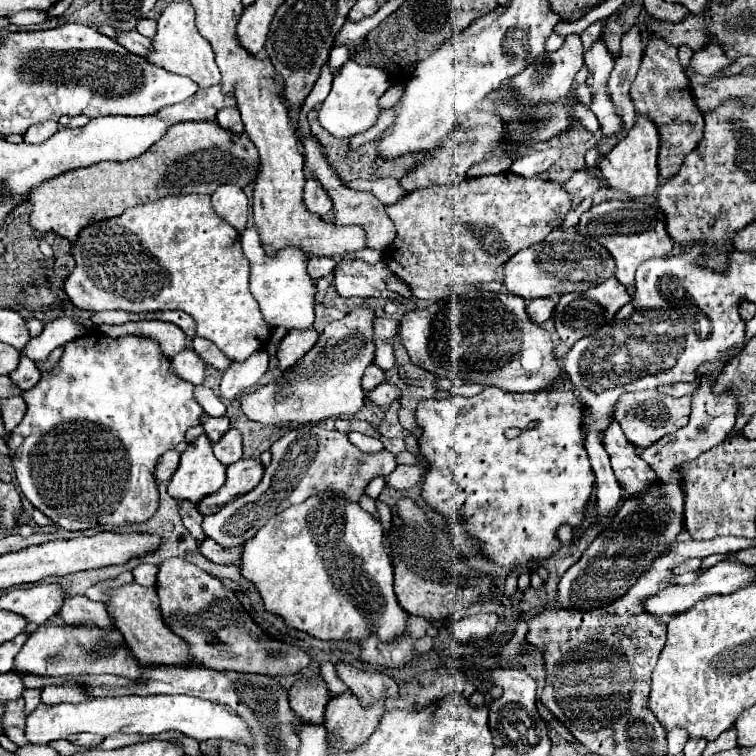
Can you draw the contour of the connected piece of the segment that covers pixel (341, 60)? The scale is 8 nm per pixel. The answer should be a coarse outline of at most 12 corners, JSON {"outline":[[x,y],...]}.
{"outline":[[344,45],[332,49],[332,69],[336,73],[348,59]]}

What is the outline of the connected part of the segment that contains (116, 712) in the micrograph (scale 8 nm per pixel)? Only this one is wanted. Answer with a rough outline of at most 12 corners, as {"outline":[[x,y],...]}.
{"outline":[[190,695],[40,703],[26,739],[182,731],[252,749],[244,719]]}

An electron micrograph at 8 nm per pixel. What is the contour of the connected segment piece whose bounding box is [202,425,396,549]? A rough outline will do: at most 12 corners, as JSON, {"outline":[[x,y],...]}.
{"outline":[[296,427],[270,447],[248,495],[206,515],[220,547],[250,541],[272,515],[338,491],[358,503],[396,457],[346,433]]}

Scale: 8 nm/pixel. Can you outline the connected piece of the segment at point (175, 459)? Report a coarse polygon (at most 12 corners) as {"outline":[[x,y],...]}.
{"outline":[[178,451],[164,453],[154,469],[156,481],[170,481],[180,463]]}

